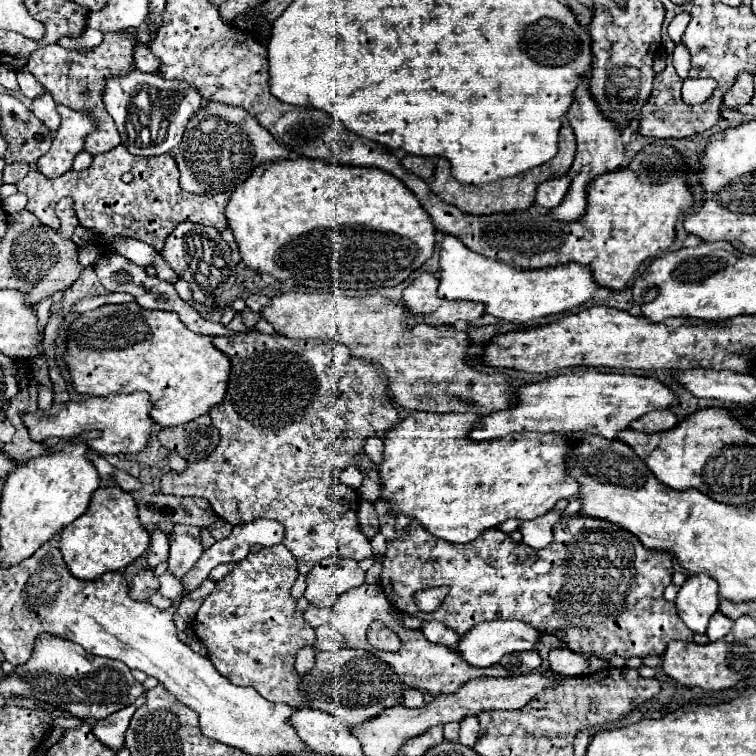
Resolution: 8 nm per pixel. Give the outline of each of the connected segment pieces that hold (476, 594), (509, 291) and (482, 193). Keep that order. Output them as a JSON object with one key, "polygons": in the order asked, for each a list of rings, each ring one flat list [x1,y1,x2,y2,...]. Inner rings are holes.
{"polygons":[[[574,514,556,522,554,540,544,550,534,550,524,542,514,542,510,534,500,528,484,530,472,544,448,544,436,540,426,528,420,528,412,520,398,538,386,540,386,552,380,558,382,574,380,584,388,602,404,614,418,620,436,620,452,628,458,636,468,634,480,622,486,620,522,620,534,628,560,636,570,650,578,654,596,654,610,658,614,654,630,658,646,658,652,654,664,654,670,640,690,642,694,632,680,620,674,602,662,598,672,578,672,554,646,548,632,532,614,528,612,522],[448,586,450,592,436,612,424,614,412,602,412,594,422,588]],[[446,236,442,242,438,276,440,298,482,302,488,314,522,326,530,324,536,318,580,308,600,290,600,284,594,280,594,274,588,266,570,262,544,270,516,270,508,264,500,264,468,250,460,240,456,240,456,236]],[[564,124,564,126,560,128,560,150,558,150,558,154,556,154,552,160,548,160,546,164,542,164,542,166,536,166,536,168,532,168,532,170,528,170,528,172,522,172,520,176,512,176,512,178,508,178,508,180,496,180,496,184,466,186,466,184,460,184,460,182,456,182,456,180,452,178,448,160,438,158,438,160,436,160,436,168,434,168,434,182,430,184,430,188,432,188,432,192,436,192,440,198,448,200,450,204,456,204,462,212,468,212,468,214,474,214,474,216,528,210,528,208,536,202,538,186,540,186,544,180,566,176,566,172,570,170,570,164,572,164,572,160,574,160,574,154,576,154,574,132,572,132,572,128,570,128,568,124]]]}

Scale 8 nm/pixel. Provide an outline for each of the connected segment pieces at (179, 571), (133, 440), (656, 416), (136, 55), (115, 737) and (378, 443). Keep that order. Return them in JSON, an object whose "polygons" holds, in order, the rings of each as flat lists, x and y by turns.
{"polygons":[[[182,526,172,530,170,542,170,558,168,558,168,572,178,580,184,582,186,574,196,566,198,558,202,556,204,548,200,544,200,528,196,526]],[[134,392,134,394,118,394,106,398,86,398,82,402,66,402,54,404,48,412,32,412,24,414,22,420,30,432,30,438,36,442,44,442,46,438,64,438,72,440,78,438,82,432,88,430,102,430,102,438,94,438,88,446,98,454,138,454,142,452,150,438,152,438,152,402,148,392]],[[666,408,660,412,650,412,648,416,642,416,640,420,634,420,630,428,640,432,664,432,674,428,676,422,678,422,678,416,670,408]],[[140,42,134,44,132,60,134,60,134,66,136,66,138,70,142,70,142,72,156,72,156,68,158,68,156,56,152,56,150,48,148,48,146,44,140,44]],[[126,706,120,712,114,712,112,716,98,720,92,728,92,732,96,734,96,738,106,744,112,750,120,750,124,746,124,732,130,724,130,718,134,714,136,706]],[[370,436,368,444,364,448,366,448,366,454,376,465,382,464,382,460,384,460,384,442,382,442,380,436]]]}

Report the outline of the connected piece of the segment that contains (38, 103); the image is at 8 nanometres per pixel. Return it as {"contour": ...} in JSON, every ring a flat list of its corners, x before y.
{"contour":[[48,90,32,100,32,112,52,132,56,132,56,128,60,126,60,116,58,116,58,110,56,110,56,102,54,102,54,98,52,98,52,94]]}

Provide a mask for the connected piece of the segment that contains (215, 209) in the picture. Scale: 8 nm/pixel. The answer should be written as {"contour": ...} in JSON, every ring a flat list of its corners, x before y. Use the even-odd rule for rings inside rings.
{"contour":[[120,144,110,152,94,156,90,168,80,172,68,170,60,178,46,178,42,172,30,170,20,182,16,182,16,188,18,192,24,192,28,196,26,210,54,230,58,230,54,206,68,196,76,202,76,214,80,224,100,234,100,240,104,244,114,236,130,236,154,246,160,252,164,240,176,228,178,222,190,220,214,226,218,230,226,228,224,206,228,202,228,194,190,194,180,188,178,178,180,174,170,154,144,158,130,154],[124,172,132,174,132,182,122,180]]}

